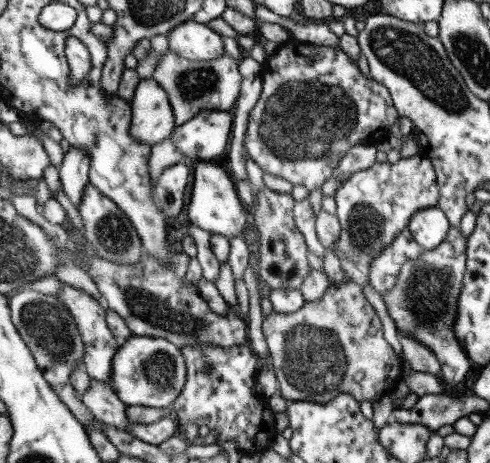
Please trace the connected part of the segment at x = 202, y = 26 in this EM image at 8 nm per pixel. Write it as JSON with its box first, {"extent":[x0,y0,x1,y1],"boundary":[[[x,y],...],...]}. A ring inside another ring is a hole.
{"extent":[168,20,225,61],"boundary":[[[193,20],[180,22],[168,33],[168,37],[170,50],[174,50],[181,58],[211,61],[225,54],[221,37],[206,23]]]}

